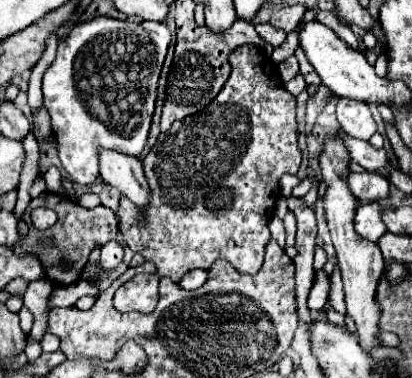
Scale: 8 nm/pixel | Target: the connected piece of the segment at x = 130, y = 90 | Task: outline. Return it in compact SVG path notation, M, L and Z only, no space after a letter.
M95 17L91 21L79 23L73 27L71 35L65 37L63 41L59 41L59 49L57 49L57 57L53 61L53 65L47 69L45 77L43 77L43 105L47 107L49 115L51 115L51 127L53 127L53 135L59 143L59 159L65 167L65 171L69 173L71 181L77 185L91 185L99 179L99 149L115 149L119 153L131 155L131 157L139 157L147 137L149 137L149 129L151 129L151 119L155 113L155 101L157 101L157 83L159 83L159 73L167 55L167 47L171 43L171 31L167 29L165 23L155 23L155 21L145 21L145 23L131 23L131 21L119 21L119 19L111 19L111 17Z

